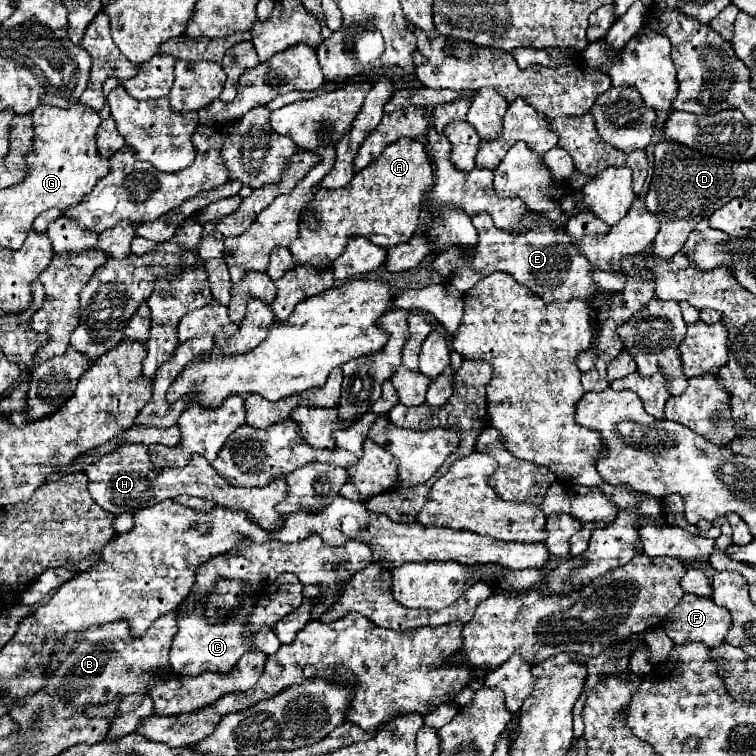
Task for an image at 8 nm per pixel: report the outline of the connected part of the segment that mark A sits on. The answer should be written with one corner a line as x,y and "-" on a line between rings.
399,140
389,144
381,156
345,186
337,190
319,188
301,214
299,238
289,246
297,264
329,268
345,250
353,236
365,236
381,248
407,242
419,224
421,202
433,186
433,170
419,140

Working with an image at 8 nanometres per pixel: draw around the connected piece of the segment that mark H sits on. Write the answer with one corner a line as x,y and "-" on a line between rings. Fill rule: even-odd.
119,444
113,452
101,456
97,462
89,464
85,470
89,478
89,494
91,498
107,512
123,514
131,512
135,514
141,508
159,504
167,498
175,498
179,494
197,496
215,502
215,506
225,506
229,510
241,510
257,522
263,530
279,530
285,522
285,516
275,510
275,506
284,500
287,492
287,484
284,479
273,480
269,486
263,488
237,488
225,482
213,466
201,458
193,456
183,468
165,468
161,472
151,470
151,460
147,456
147,446
141,444

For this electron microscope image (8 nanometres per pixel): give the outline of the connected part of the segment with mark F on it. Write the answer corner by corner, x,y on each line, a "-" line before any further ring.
685,594
663,622
663,628
675,646
687,642
703,642
709,648
719,646
725,640
729,626
729,610
717,606
711,598
697,598
695,594

